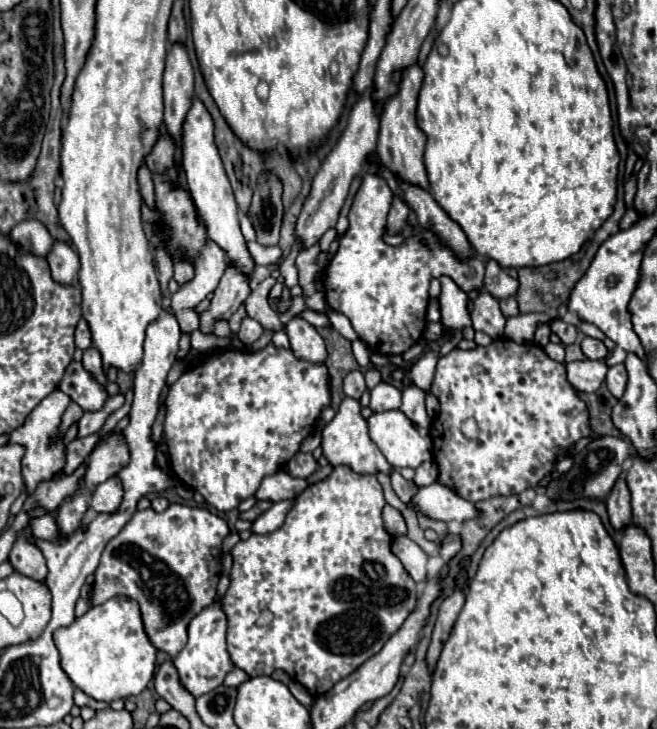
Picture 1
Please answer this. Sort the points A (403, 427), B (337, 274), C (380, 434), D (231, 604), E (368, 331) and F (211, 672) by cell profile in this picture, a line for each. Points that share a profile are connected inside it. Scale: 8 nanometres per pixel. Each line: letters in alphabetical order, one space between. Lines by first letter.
A C
B E
D
F

